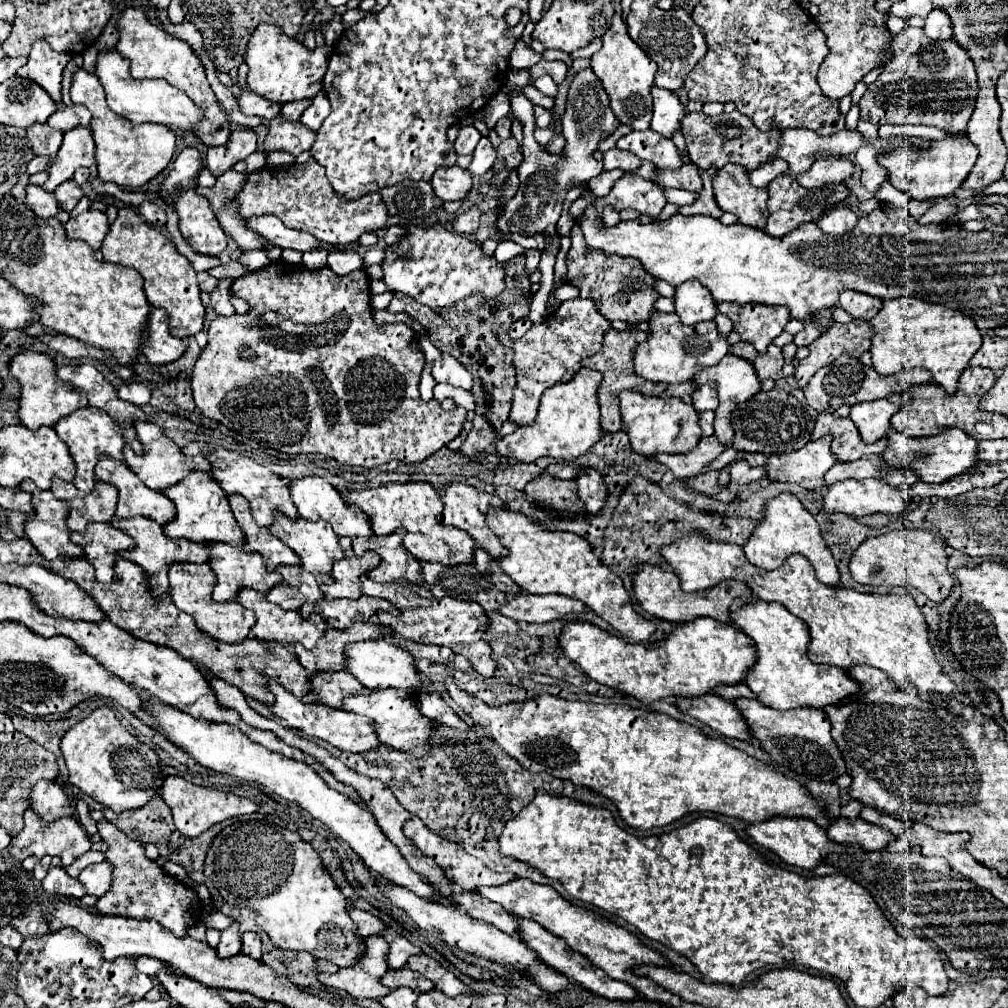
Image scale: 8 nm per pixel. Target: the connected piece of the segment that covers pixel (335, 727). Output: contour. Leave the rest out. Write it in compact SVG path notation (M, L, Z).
M270 678L270 692L276 696L276 702L272 706L268 706L284 724L288 724L290 728L298 730L300 734L308 736L308 738L320 738L324 742L330 742L332 746L346 750L346 752L370 752L380 748L380 740L376 736L376 726L370 718L366 716L358 716L346 710L336 710L324 704L306 704L300 702L292 692L288 692L286 688L282 688L276 680Z

